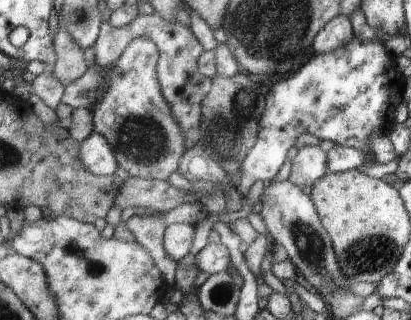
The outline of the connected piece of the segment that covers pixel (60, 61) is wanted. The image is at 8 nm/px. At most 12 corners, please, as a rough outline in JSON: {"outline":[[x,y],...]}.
{"outline":[[69,33],[54,36],[51,75],[66,87],[89,68]]}

